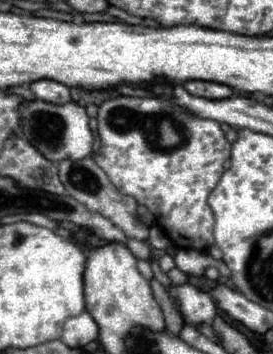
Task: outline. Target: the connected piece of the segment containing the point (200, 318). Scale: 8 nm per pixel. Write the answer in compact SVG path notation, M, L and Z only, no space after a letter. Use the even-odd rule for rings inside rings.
M189 283L173 287L171 295L179 301L181 313L183 313L183 321L189 323L189 325L211 323L213 317L217 315L217 307L215 307L213 299L207 293L195 289Z

